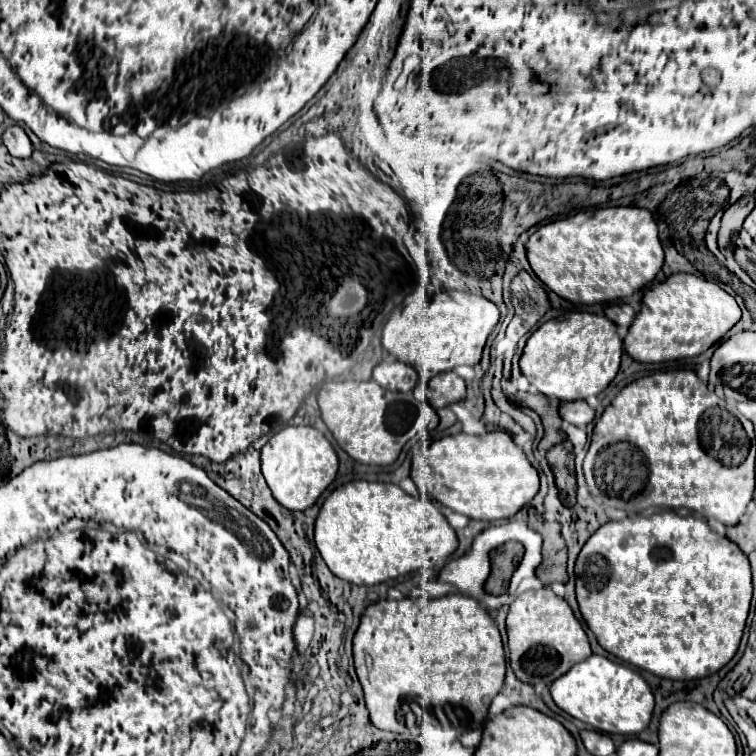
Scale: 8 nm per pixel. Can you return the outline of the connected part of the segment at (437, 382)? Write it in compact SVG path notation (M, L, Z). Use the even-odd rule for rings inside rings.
M448 371L448 373L434 375L430 379L428 387L424 389L424 393L426 393L426 401L434 409L440 409L440 407L446 407L450 403L464 399L466 397L466 385L464 385L462 377L458 377L454 371Z

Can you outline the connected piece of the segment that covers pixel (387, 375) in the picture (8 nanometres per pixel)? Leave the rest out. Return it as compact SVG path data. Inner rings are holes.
M382 361L374 367L372 379L388 391L412 391L418 383L418 373L402 361Z

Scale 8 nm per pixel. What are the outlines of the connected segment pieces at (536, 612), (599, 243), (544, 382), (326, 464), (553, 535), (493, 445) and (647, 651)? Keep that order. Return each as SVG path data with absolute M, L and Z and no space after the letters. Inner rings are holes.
M550 587L538 591L526 591L514 599L506 617L510 667L514 675L528 685L550 685L562 677L574 663L580 663L592 655L588 637L574 617L570 605L554 595ZM556 653L556 659L554 659Z
M600 207L542 225L526 243L536 277L572 303L608 303L650 283L664 263L652 213L642 207Z
M574 311L563 319L554 318L542 323L526 341L520 357L522 375L546 397L556 397L561 402L588 399L602 393L616 377L622 357L622 339L616 333L616 325L605 315Z
M286 425L282 431L272 435L260 451L260 461L274 499L292 511L312 507L334 481L338 471L338 457L330 441L318 429L306 425Z
M538 521L538 533L544 537L542 545L542 563L536 569L536 577L544 585L552 585L554 581L566 583L566 543L560 535L560 523L558 521Z
M490 431L482 437L458 433L444 437L426 451L432 477L428 493L444 507L480 521L502 521L516 515L540 487L538 473L526 459L524 451L514 445L504 431Z
M654 507L654 509L660 509L660 511L656 515L634 515L634 517L626 517L624 521L608 521L586 541L586 545L582 547L582 551L576 559L576 597L578 597L580 613L586 621L586 625L592 629L598 645L602 649L606 649L608 653L616 655L618 659L622 659L638 669L650 671L658 677L664 677L664 679L674 679L674 681L702 679L706 675L720 671L738 651L742 631L746 625L746 617L748 617L748 609L750 609L750 599L752 599L750 563L748 563L748 557L740 551L740 547L736 543L732 543L730 539L726 539L725 533L728 526L720 521L707 520L701 513L686 508L668 511L664 511L667 508Z

